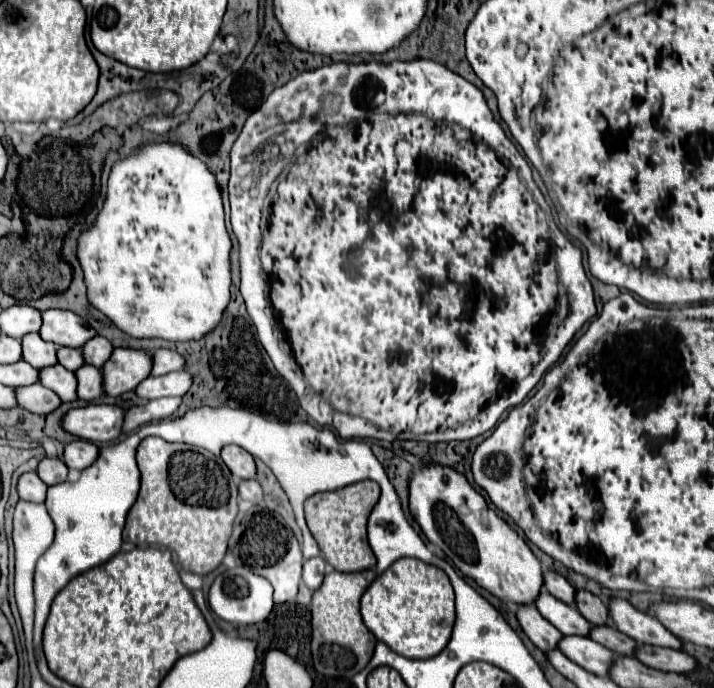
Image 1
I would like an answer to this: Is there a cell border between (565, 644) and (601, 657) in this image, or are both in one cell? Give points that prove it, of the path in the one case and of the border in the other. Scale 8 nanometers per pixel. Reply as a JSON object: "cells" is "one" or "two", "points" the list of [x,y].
{"cells":"one","points":[[589,644]]}

